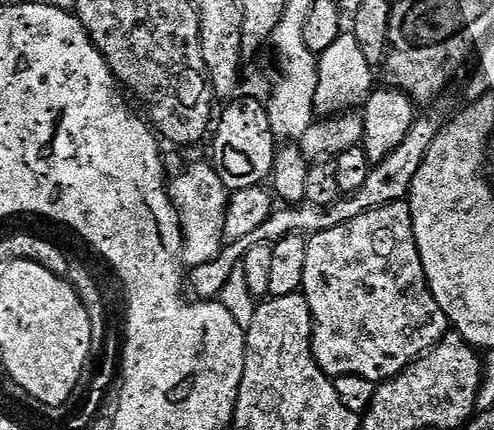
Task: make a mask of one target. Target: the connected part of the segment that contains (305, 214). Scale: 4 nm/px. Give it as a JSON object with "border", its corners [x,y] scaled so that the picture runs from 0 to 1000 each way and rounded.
{"border":[[[846,270],[836,284],[832,305],[824,305],[824,323],[816,323],[816,333],[808,333],[808,342],[800,351],[791,351],[791,360],[783,360],[783,370],[761,377],[749,391],[743,426],[735,435],[727,435],[727,444],[684,456],[682,465],[672,467],[668,477],[611,472],[555,484],[553,495],[532,519],[532,528],[516,528],[516,537],[508,537],[508,547],[498,547],[494,556],[470,553],[437,602],[419,609],[417,616],[395,619],[387,626],[389,679],[393,672],[403,686],[401,693],[407,695],[445,693],[455,660],[472,644],[472,623],[478,616],[482,623],[494,609],[500,584],[508,584],[508,574],[559,565],[571,560],[575,551],[595,547],[652,542],[670,528],[686,528],[753,486],[765,486],[802,467],[820,467],[840,426],[840,407],[848,407],[848,388],[856,388],[856,370],[864,370],[864,351],[872,351],[872,333],[881,333],[885,312],[893,307],[895,298],[897,281],[891,281],[889,274]]]}

